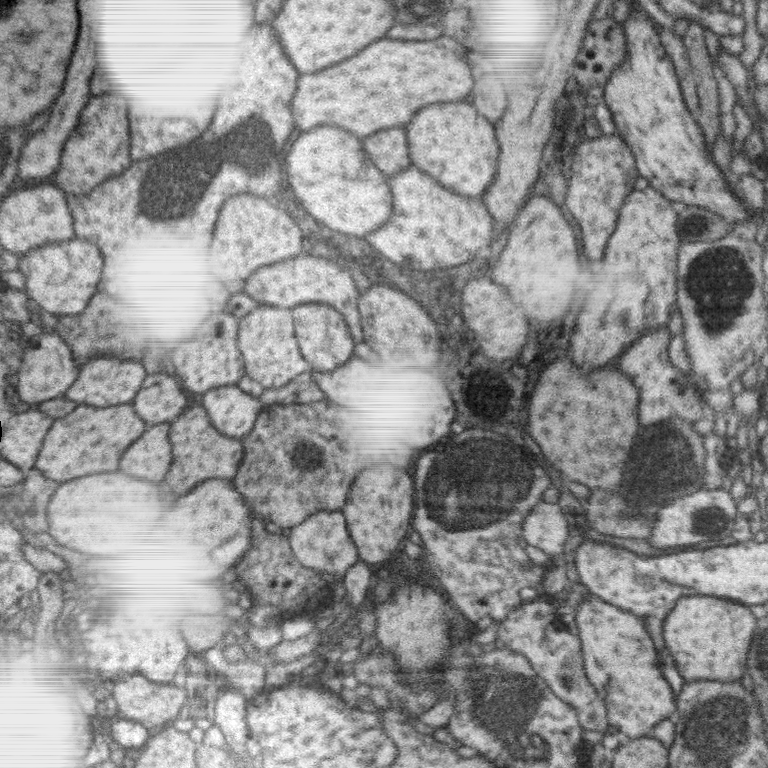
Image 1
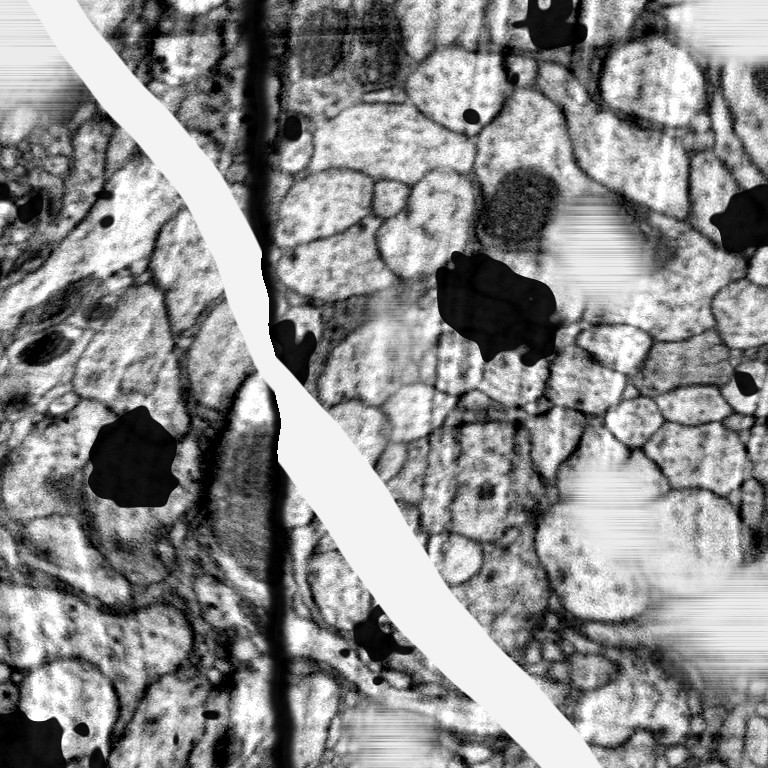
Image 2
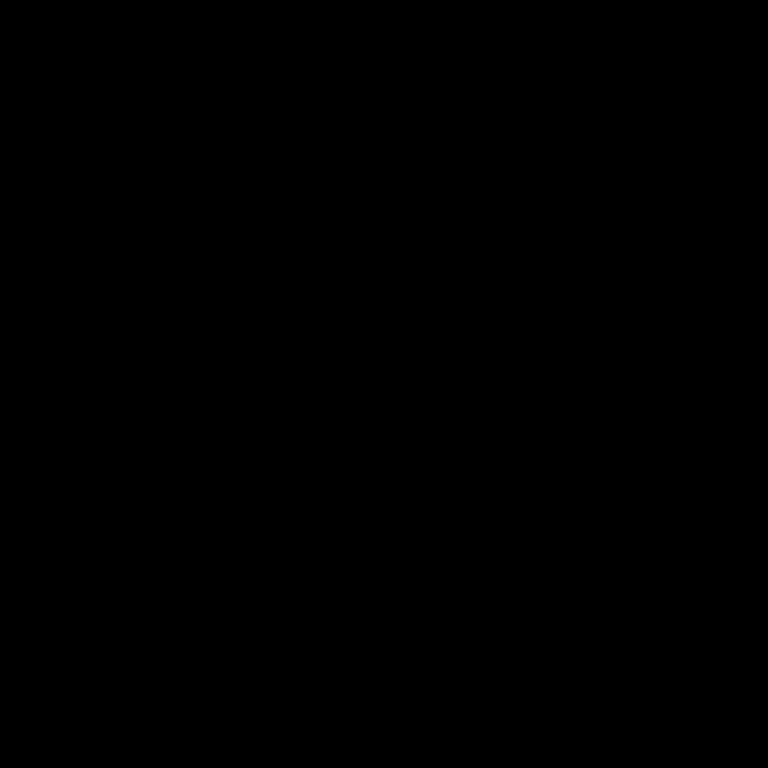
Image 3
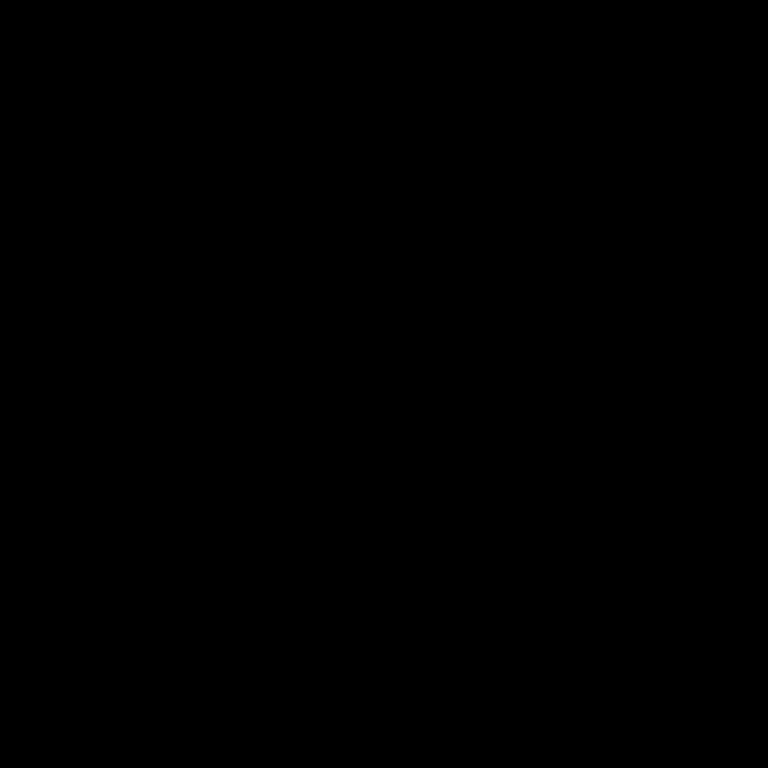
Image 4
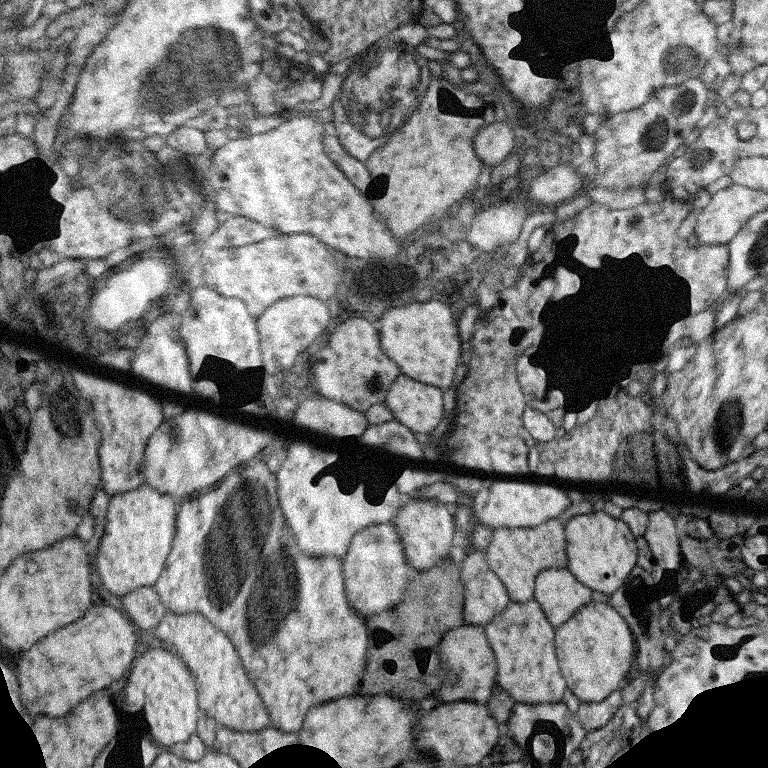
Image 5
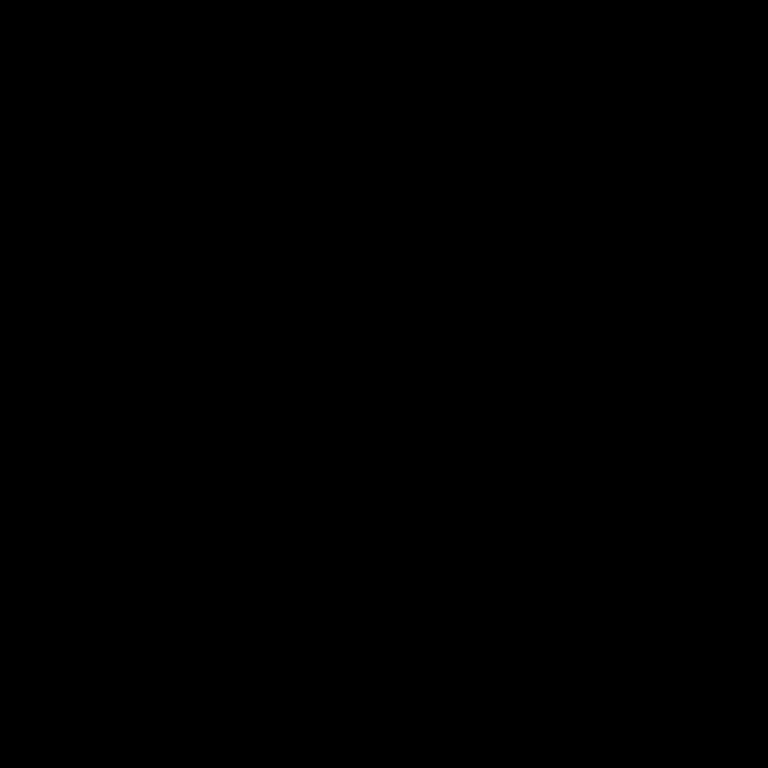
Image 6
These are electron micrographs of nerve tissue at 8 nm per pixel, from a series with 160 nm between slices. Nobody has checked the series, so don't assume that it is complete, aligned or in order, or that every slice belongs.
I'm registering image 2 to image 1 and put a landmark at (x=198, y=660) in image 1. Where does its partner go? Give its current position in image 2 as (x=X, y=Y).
(x=564, y=702)

